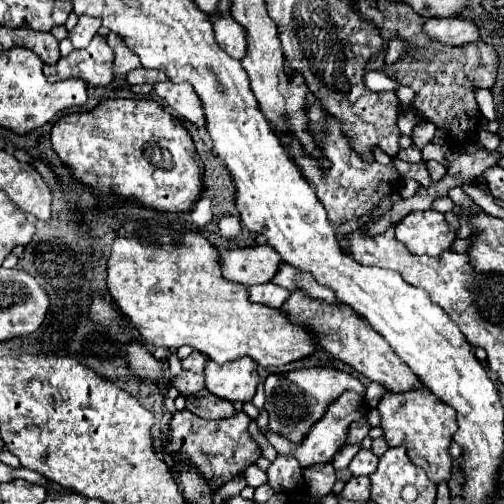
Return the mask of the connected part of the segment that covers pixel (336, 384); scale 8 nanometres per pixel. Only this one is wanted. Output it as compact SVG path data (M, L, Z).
M308 367L288 373L270 373L264 381L264 391L266 391L264 407L270 413L272 431L292 441L300 441L308 433L308 427L316 419L320 419L320 415L324 415L328 403L332 403L332 399L336 399L336 395L344 393L346 389L356 391L360 397L366 395L366 387L354 375L334 367Z

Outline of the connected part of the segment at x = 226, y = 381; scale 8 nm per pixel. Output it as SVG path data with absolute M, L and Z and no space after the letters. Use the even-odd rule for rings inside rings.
M248 357L224 365L218 365L208 359L204 367L204 379L206 389L216 397L244 403L254 397L260 375L256 371L256 363Z

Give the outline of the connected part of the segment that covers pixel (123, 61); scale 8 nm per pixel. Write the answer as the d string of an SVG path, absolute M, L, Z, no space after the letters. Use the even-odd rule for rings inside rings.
M110 33L108 35L108 43L110 43L112 51L114 51L114 75L122 75L124 77L128 71L142 67L138 55L124 43L124 39L120 35Z

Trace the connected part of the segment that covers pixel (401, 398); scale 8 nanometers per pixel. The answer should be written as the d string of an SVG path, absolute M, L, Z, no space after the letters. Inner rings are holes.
M418 387L404 393L386 391L378 403L378 411L382 417L380 427L384 431L384 439L388 441L388 445L390 447L404 445L406 449L412 449L408 451L408 457L416 465L424 459L426 463L422 463L420 467L434 483L448 481L450 467L452 467L448 447L456 431L456 411L450 405L442 403L432 391L428 391L428 387Z

